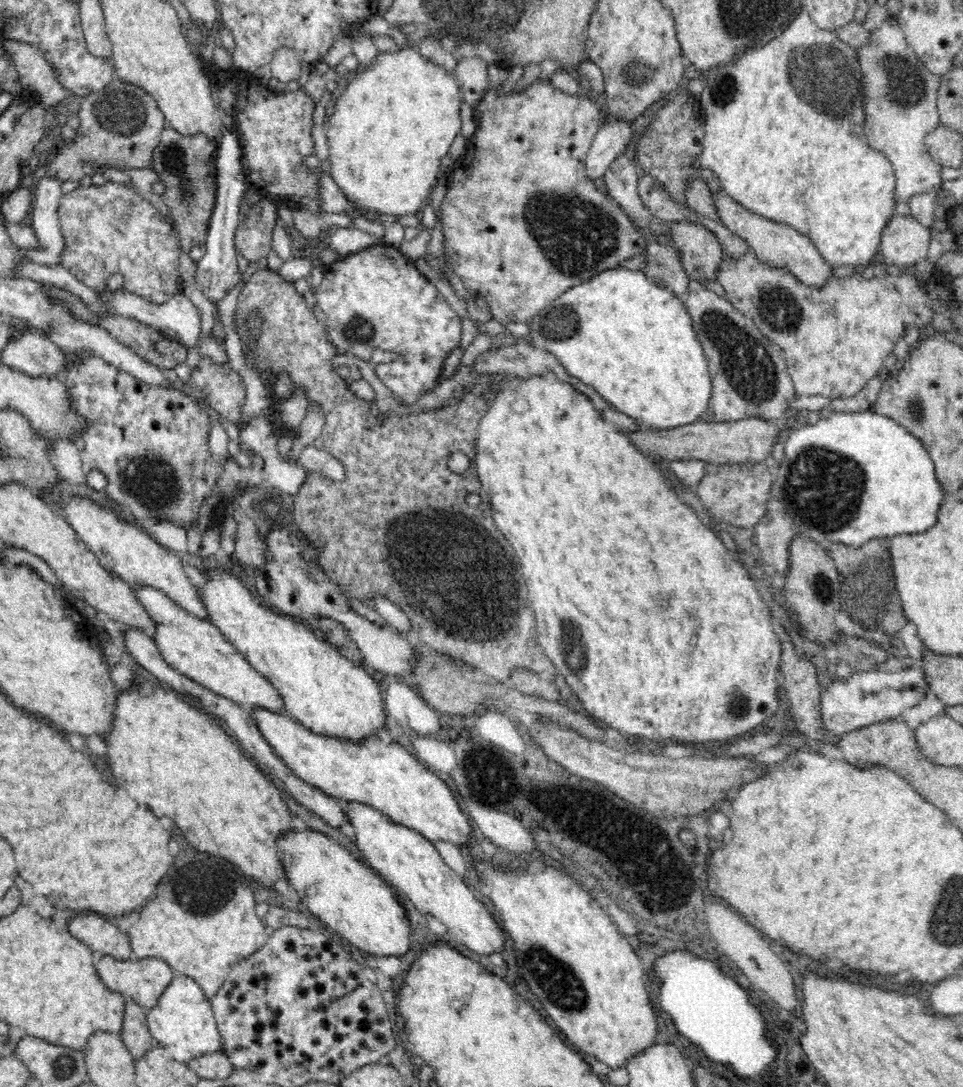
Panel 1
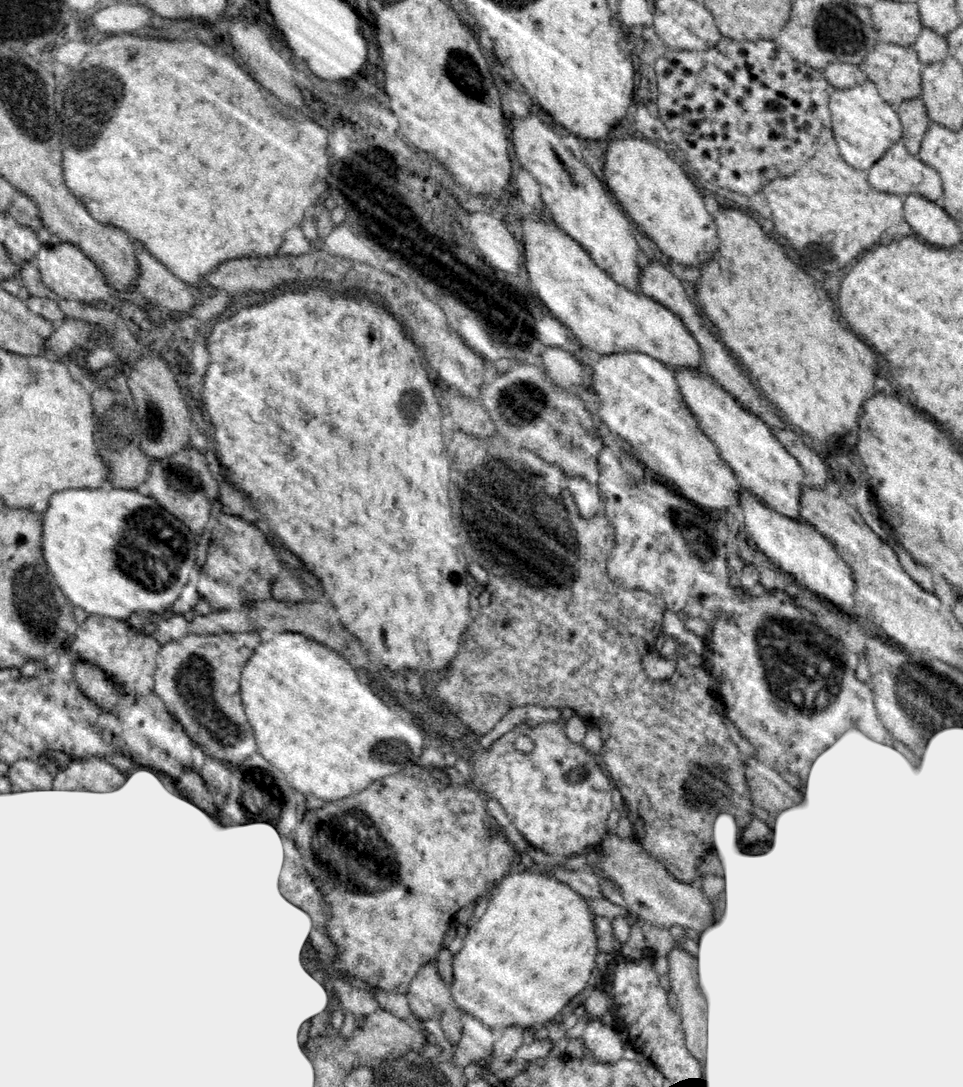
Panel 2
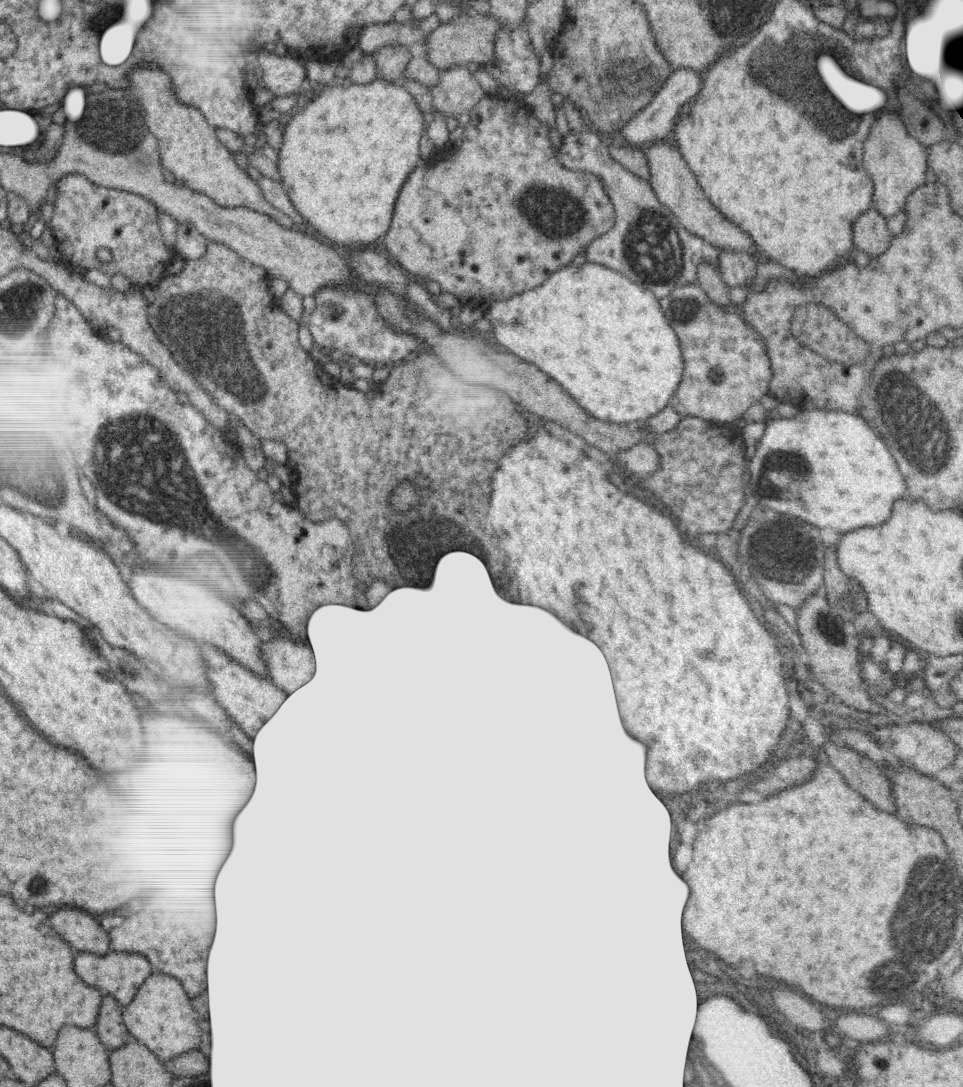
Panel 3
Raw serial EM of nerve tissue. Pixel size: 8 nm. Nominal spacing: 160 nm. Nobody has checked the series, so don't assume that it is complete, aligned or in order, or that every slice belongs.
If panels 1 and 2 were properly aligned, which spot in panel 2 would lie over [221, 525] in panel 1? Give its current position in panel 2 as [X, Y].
[736, 604]

